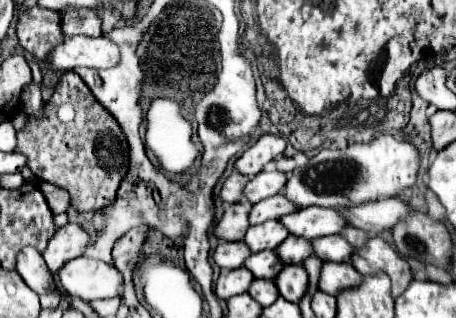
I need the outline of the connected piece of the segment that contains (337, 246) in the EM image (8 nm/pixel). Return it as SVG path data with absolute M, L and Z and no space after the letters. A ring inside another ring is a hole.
M328 235L312 239L310 243L314 255L318 255L322 261L350 261L350 251L354 251L354 247L342 235Z

